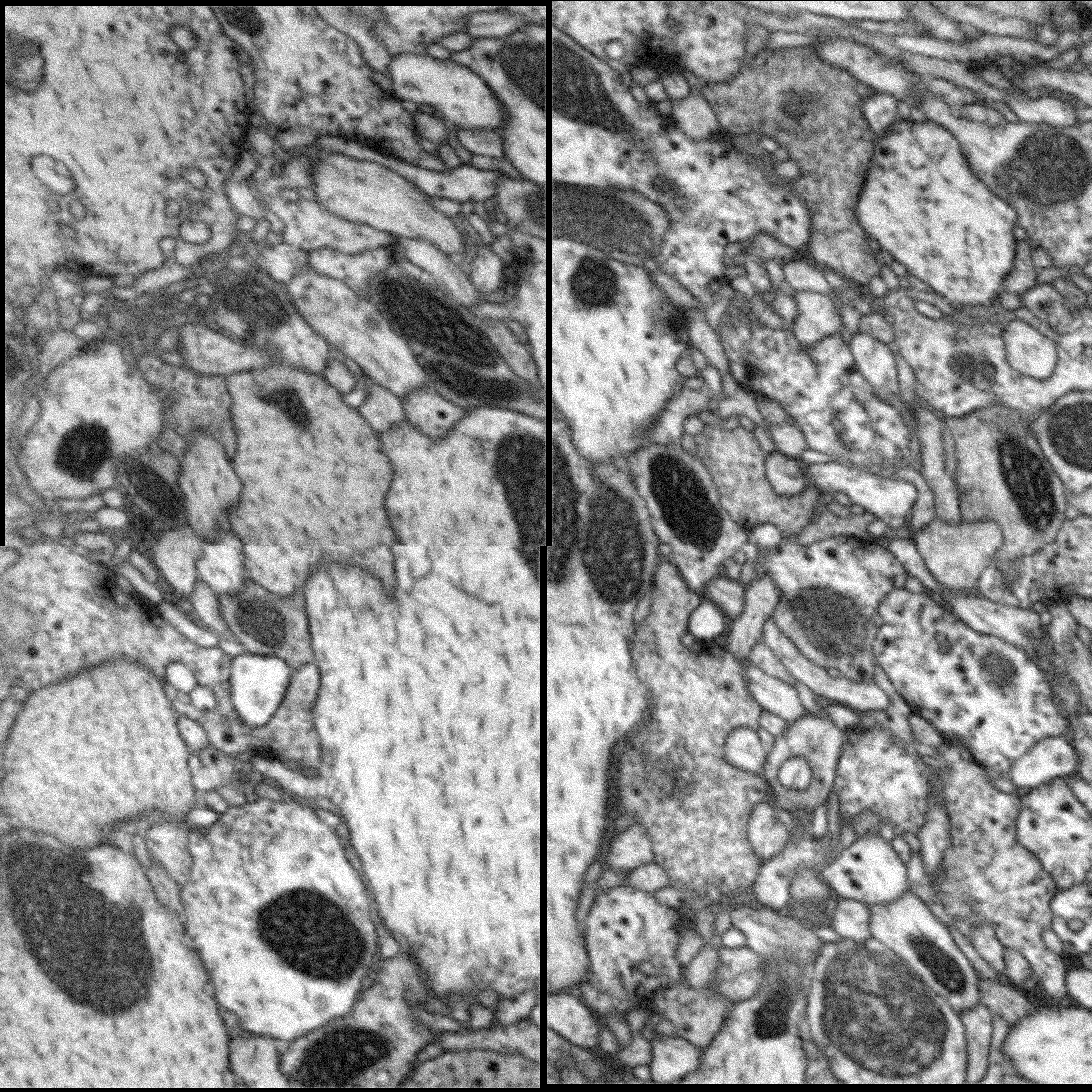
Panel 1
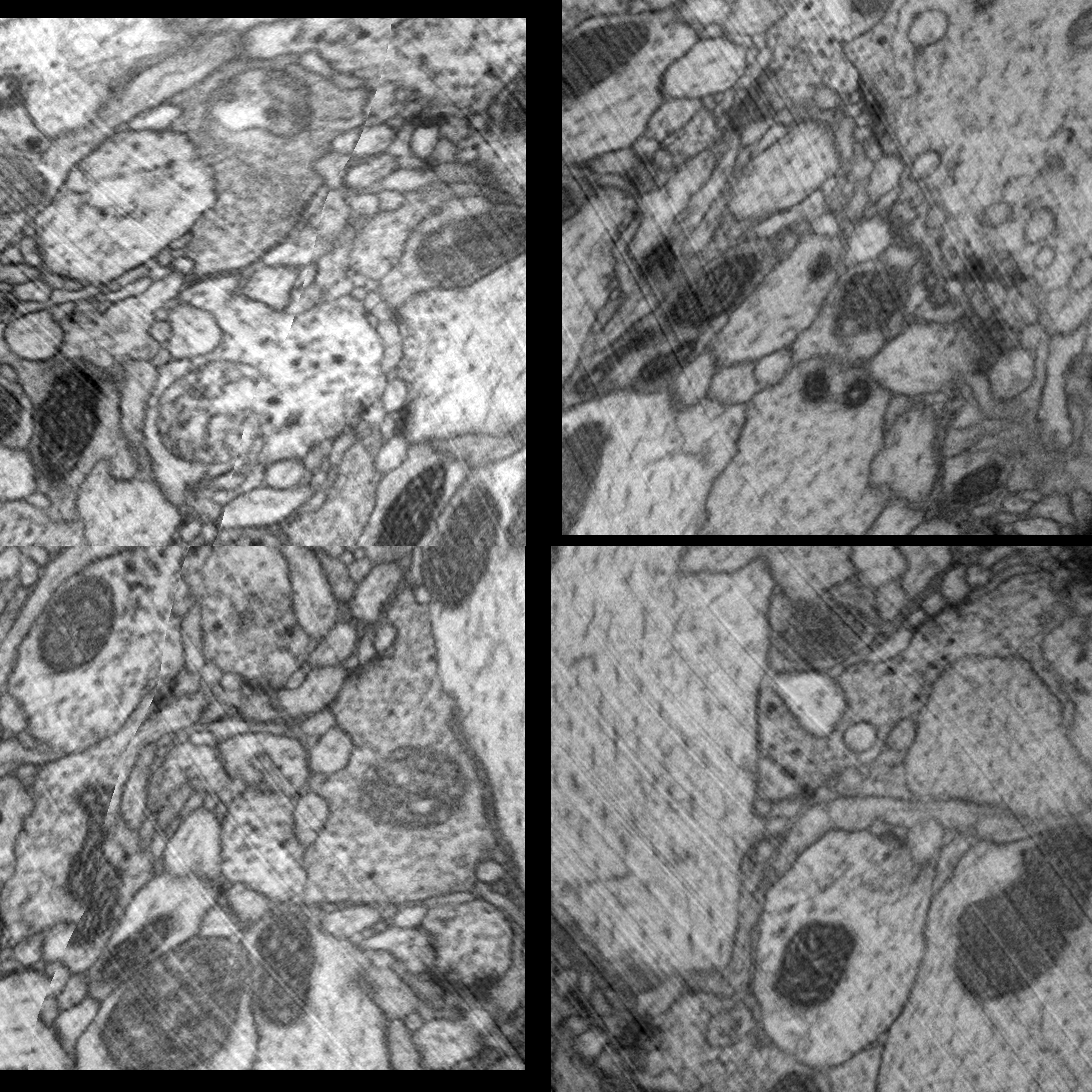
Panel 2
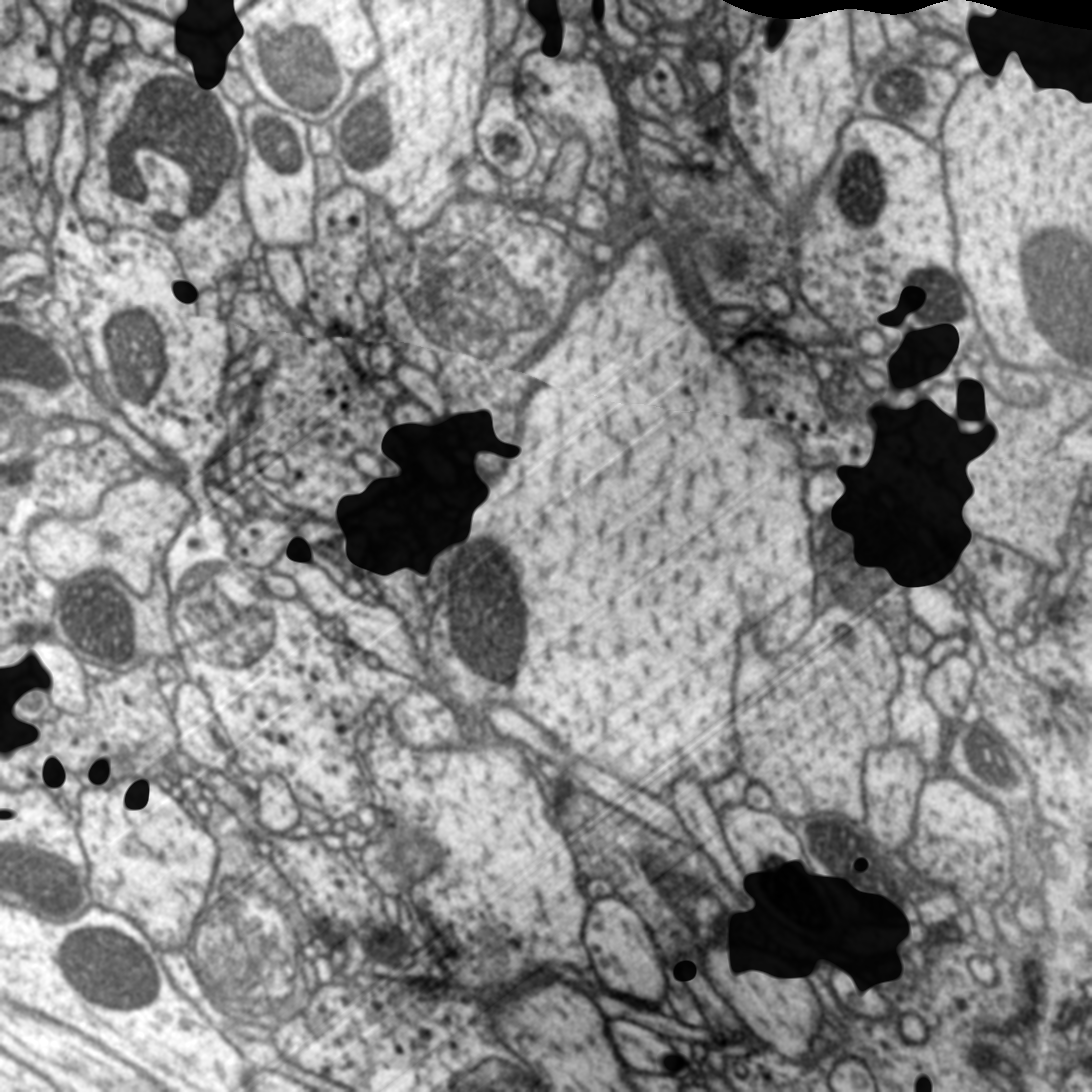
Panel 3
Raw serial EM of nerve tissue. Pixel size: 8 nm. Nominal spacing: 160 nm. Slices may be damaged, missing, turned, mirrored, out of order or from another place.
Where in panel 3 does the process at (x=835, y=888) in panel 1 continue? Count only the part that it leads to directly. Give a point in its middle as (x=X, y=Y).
(x=289, y=287)

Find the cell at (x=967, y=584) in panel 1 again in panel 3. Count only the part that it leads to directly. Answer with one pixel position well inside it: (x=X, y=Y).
(x=135, y=522)

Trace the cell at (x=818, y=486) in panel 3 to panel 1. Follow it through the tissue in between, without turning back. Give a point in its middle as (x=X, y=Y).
(x=261, y=684)

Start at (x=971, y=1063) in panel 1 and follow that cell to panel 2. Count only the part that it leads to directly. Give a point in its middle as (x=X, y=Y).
(x=71, y=1022)

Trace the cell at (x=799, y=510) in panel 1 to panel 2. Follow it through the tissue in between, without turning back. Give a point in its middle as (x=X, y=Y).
(x=335, y=528)

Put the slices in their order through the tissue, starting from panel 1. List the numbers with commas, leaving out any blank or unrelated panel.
1, 2, 3

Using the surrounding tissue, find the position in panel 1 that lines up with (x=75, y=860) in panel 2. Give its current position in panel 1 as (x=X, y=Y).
(x=983, y=888)

